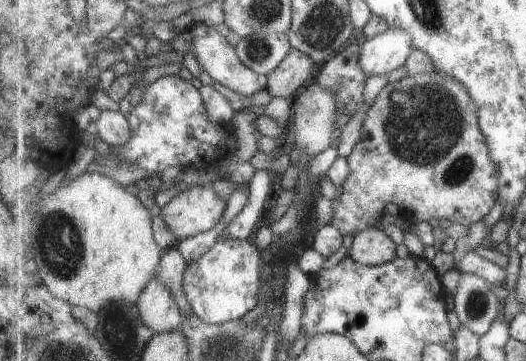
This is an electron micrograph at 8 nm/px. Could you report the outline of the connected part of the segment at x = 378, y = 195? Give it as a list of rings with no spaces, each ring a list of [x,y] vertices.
[[[436,68],[386,84],[367,110],[359,140],[346,157],[350,176],[337,187],[337,200],[332,199],[334,218],[329,223],[337,226],[344,236],[355,237],[358,232],[374,226],[377,220],[381,222],[387,204],[396,204],[399,210],[416,215],[417,222],[436,218],[467,227],[482,223],[498,198],[498,166],[494,166],[490,158],[490,146],[479,120],[478,102],[470,98],[470,90],[462,86],[458,78]]]

